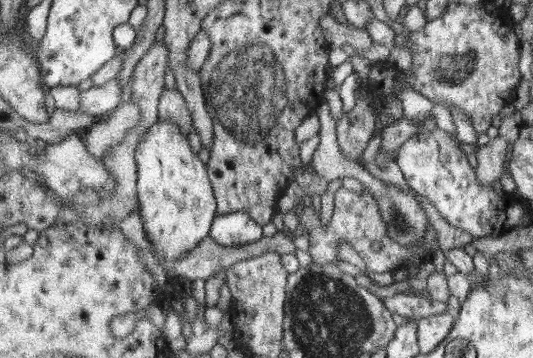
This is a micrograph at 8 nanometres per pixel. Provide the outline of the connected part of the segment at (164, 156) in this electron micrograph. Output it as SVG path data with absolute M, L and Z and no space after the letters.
M160 117L157 122L147 130L145 135L141 136L140 143L137 144L136 152L137 161L137 199L139 200L139 208L142 220L144 221L144 230L147 232L148 238L151 240L155 251L165 261L175 261L181 257L186 251L194 248L204 237L209 235L212 230L213 220L217 214L217 197L213 191L213 184L210 184L210 168L206 166L201 159L198 158L198 153L194 153L190 147L188 137L182 132L181 128L172 121L163 121Z

